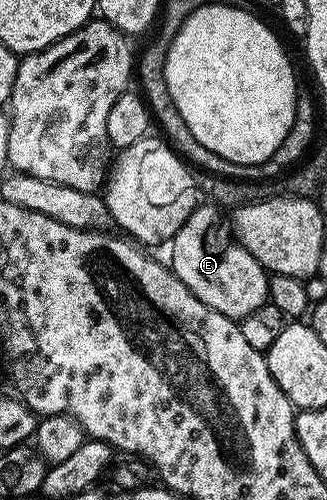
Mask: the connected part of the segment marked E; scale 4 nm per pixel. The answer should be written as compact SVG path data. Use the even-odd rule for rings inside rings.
M211 203L200 204L193 210L181 231L169 242L169 268L205 307L213 307L213 311L240 322L268 303L269 273L242 245L231 239L226 241L219 234L218 212L220 210Z

